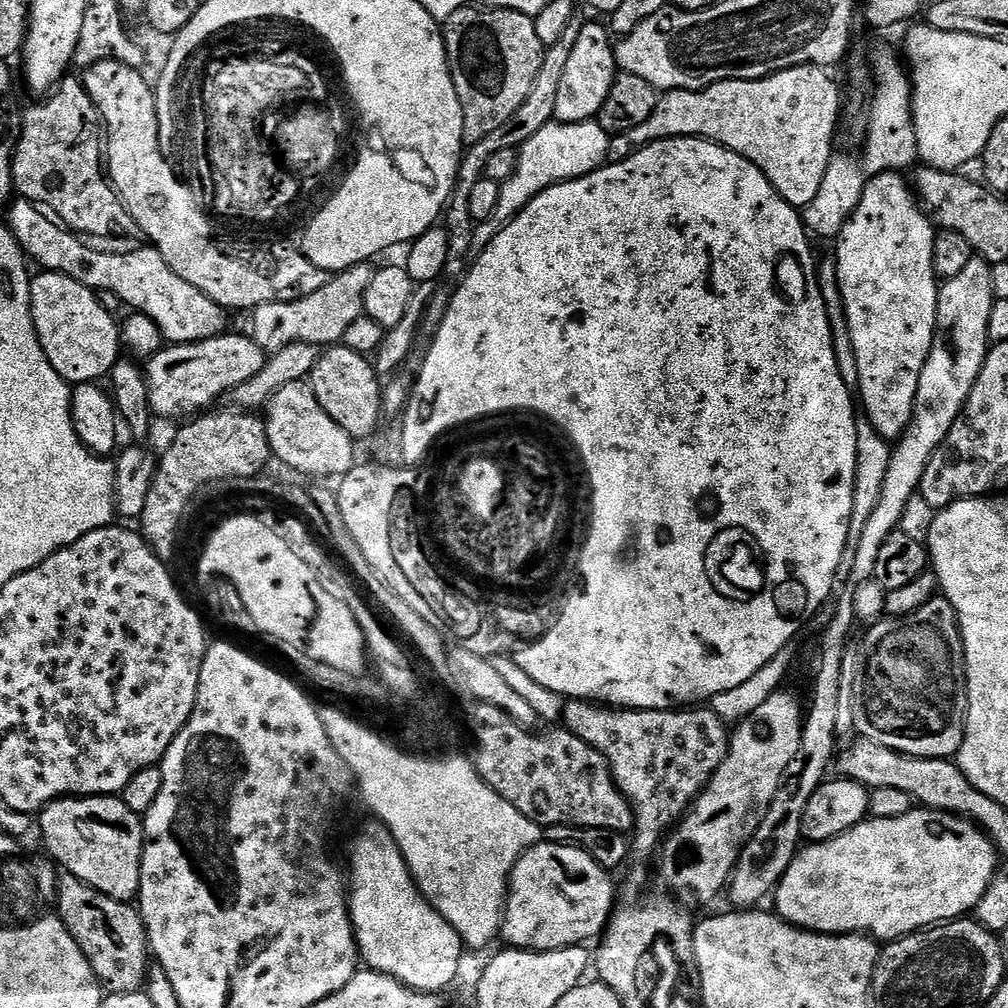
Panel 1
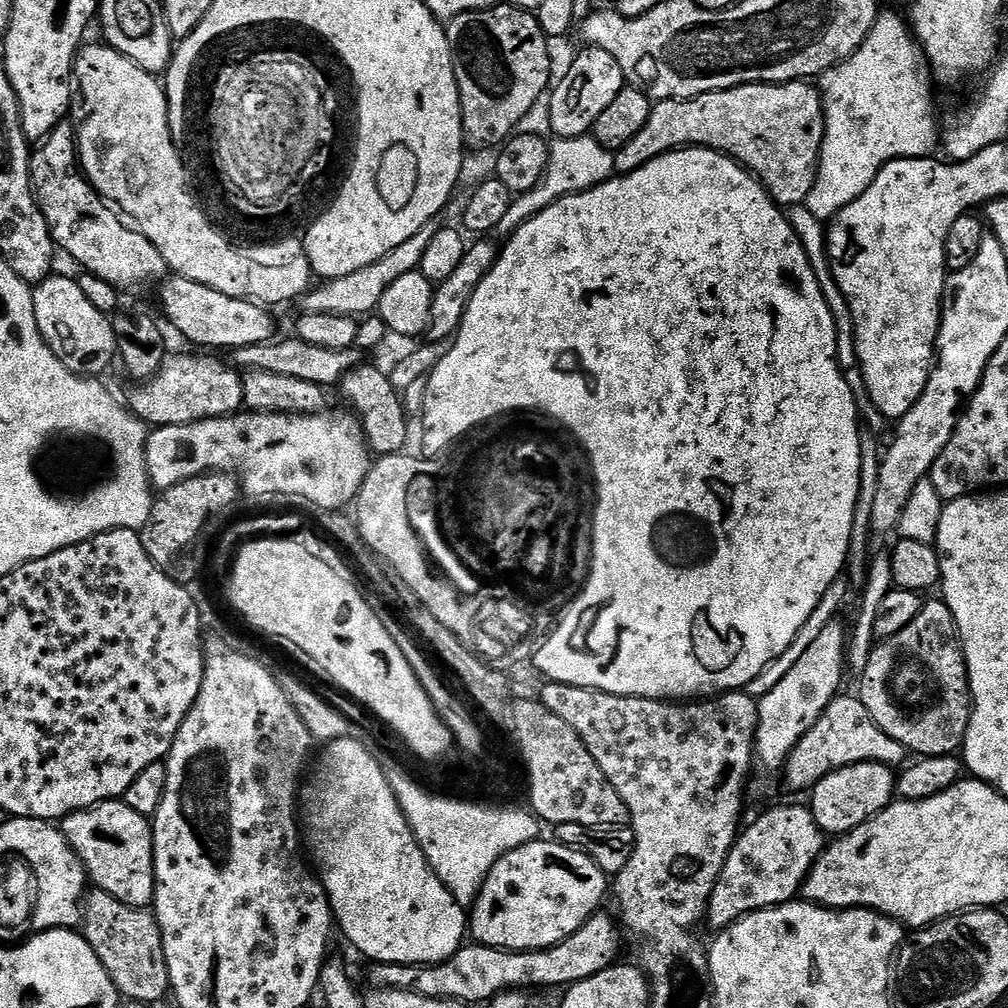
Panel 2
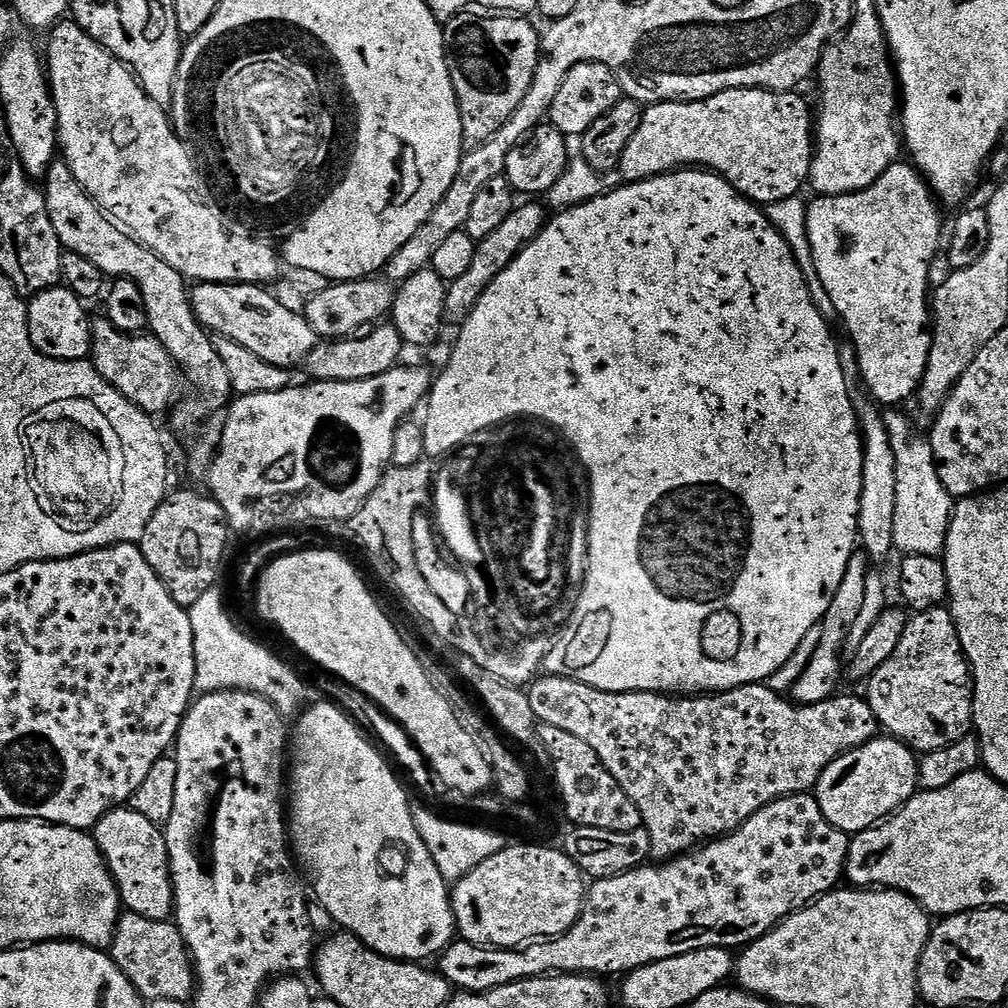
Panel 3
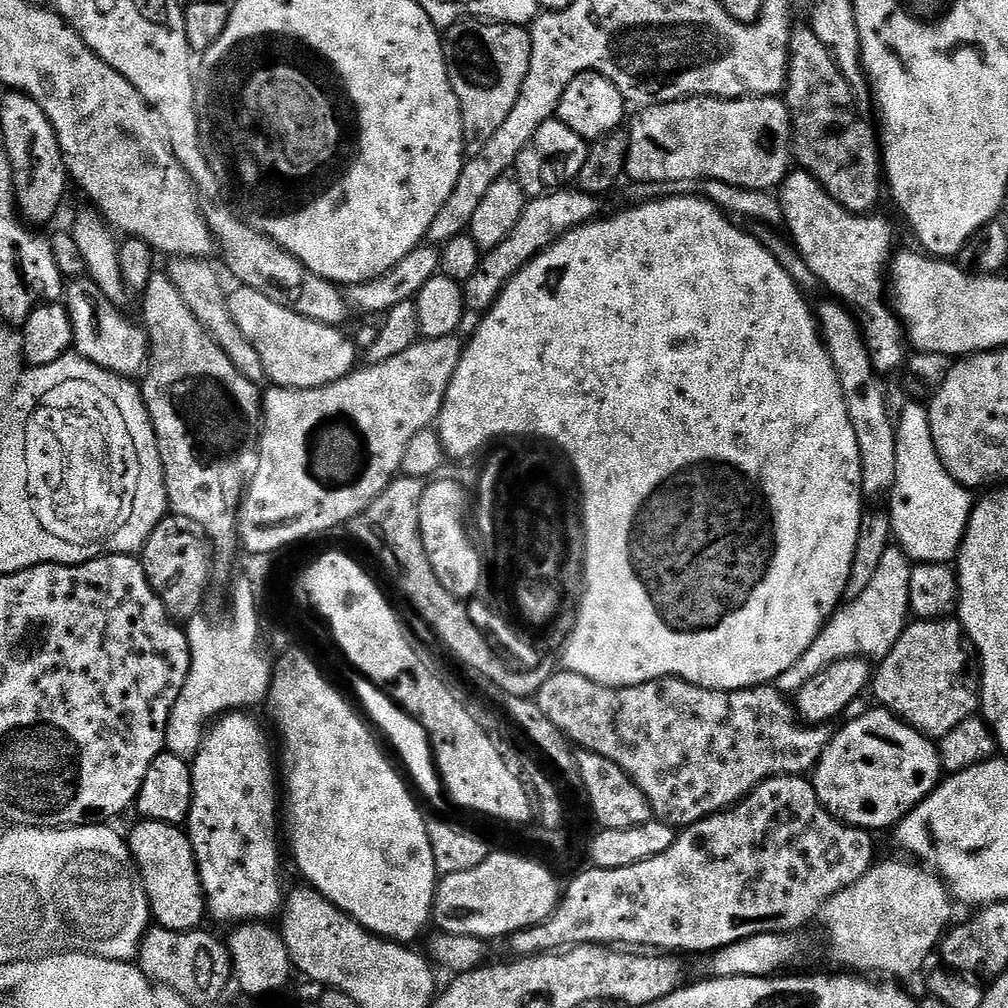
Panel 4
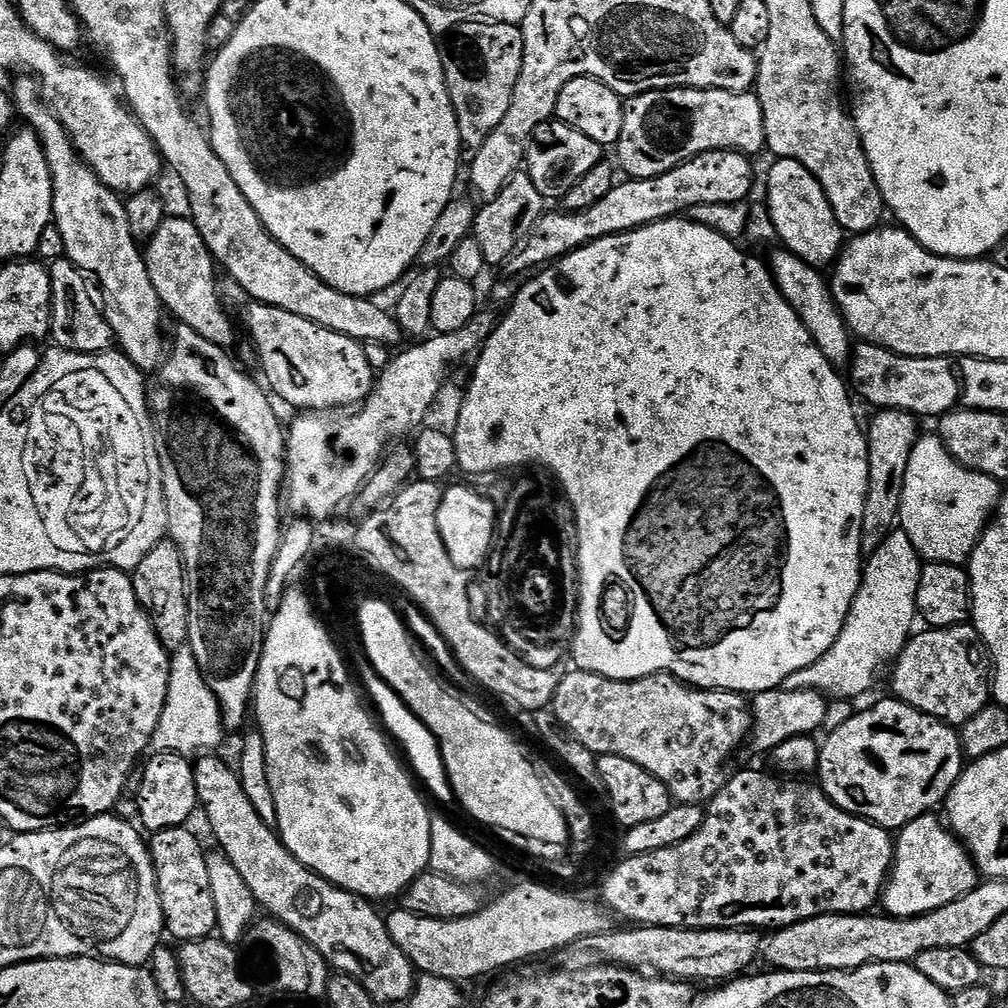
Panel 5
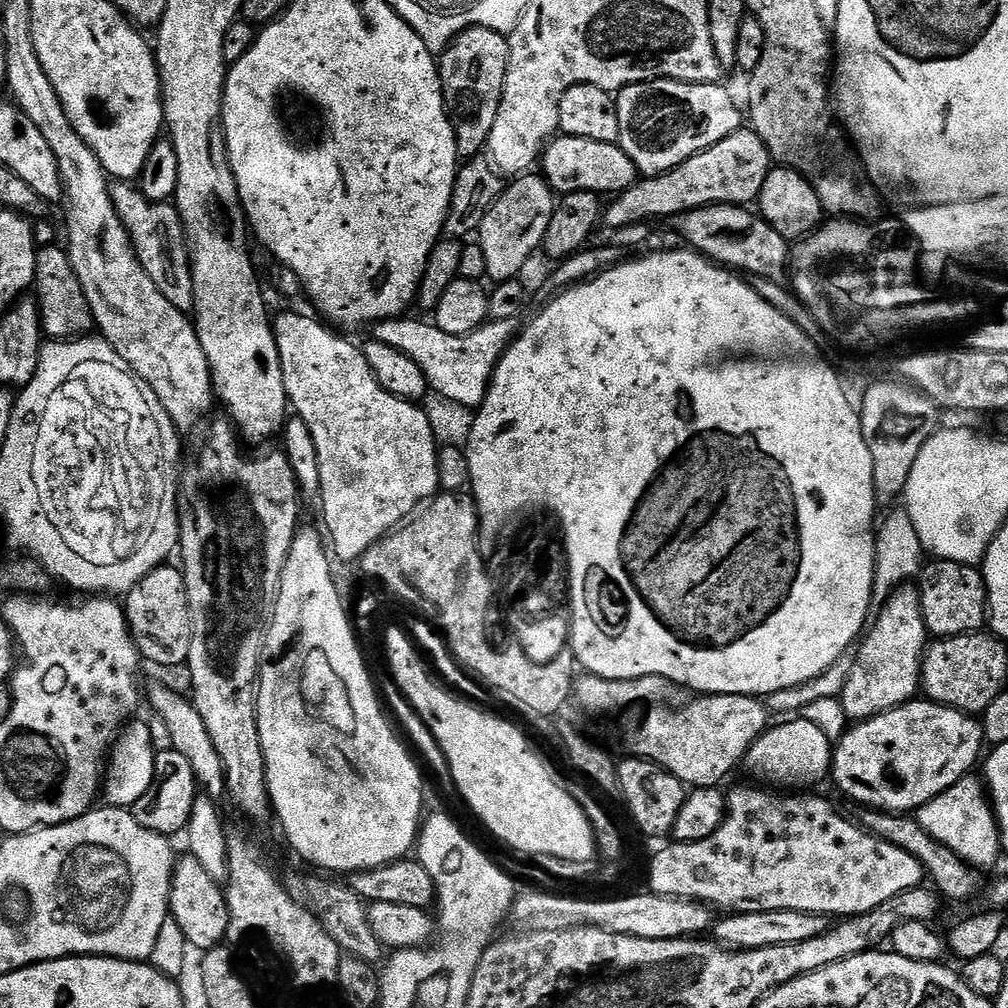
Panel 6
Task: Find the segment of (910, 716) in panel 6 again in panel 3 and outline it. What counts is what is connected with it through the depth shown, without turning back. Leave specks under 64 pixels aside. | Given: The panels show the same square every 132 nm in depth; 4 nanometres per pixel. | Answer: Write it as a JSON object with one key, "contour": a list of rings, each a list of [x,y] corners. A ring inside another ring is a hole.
{"contour":[[[877,735],[876,739],[842,754],[820,775],[814,795],[820,804],[822,814],[833,826],[846,833],[855,834],[872,828],[882,820],[887,820],[894,812],[900,811],[904,803],[918,791],[918,756],[909,745],[903,744],[895,736]]]}

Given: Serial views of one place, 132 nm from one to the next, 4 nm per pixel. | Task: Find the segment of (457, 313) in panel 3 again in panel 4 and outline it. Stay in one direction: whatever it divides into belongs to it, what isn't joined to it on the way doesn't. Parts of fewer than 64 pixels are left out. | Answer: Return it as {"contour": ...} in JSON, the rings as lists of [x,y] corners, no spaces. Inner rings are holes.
{"contour":[[[565,186],[557,188],[555,192],[550,192],[546,196],[531,197],[525,203],[522,218],[518,218],[514,230],[510,230],[510,234],[506,234],[506,238],[502,238],[498,246],[487,249],[481,255],[478,270],[474,270],[474,275],[462,285],[465,309],[481,314],[489,312],[506,285],[539,252],[544,252],[553,240],[559,240],[572,228],[581,228],[582,225],[597,219],[601,215],[600,203],[602,203],[601,197],[581,192],[576,186]]]}

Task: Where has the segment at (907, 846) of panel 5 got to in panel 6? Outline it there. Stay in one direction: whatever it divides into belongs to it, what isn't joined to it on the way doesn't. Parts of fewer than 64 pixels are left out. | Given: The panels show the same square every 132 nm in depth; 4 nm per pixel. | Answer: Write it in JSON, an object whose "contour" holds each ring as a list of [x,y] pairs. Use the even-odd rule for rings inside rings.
{"contour":[[[979,775],[963,776],[958,782],[954,782],[954,786],[950,786],[950,790],[938,794],[933,800],[921,806],[915,813],[915,817],[928,834],[938,842],[942,842],[942,846],[954,850],[954,854],[958,854],[958,858],[962,858],[973,868],[985,870],[984,868],[992,868],[999,862],[1000,855],[1002,855],[1000,826],[996,822],[996,813],[986,795],[986,785]]]}

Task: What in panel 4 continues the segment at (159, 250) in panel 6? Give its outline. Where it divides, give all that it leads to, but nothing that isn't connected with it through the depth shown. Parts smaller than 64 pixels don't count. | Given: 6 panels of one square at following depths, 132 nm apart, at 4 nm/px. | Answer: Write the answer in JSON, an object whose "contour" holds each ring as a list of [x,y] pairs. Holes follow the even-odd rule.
{"contour":[[[181,256],[169,263],[172,265],[166,268],[166,274],[172,279],[174,286],[178,286],[178,294],[182,294],[182,302],[190,306],[190,314],[194,314],[194,318],[198,318],[202,327],[212,335],[214,342],[226,354],[226,358],[230,358],[230,362],[234,362],[237,370],[250,382],[254,382],[257,386],[263,385],[266,377],[262,358],[258,358],[258,350],[254,350],[254,346],[246,342],[246,334],[238,330],[238,322],[234,322],[230,314],[228,296],[220,285],[220,276],[208,263],[207,259],[195,260],[192,256]]]}

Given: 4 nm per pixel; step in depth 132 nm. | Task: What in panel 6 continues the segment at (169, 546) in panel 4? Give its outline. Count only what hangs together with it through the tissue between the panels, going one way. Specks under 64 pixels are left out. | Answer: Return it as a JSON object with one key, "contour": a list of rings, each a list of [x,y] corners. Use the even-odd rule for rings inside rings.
{"contour":[[[165,562],[159,568],[150,570],[138,586],[126,593],[123,601],[124,616],[128,620],[128,629],[132,632],[132,640],[145,661],[161,664],[164,668],[176,668],[187,665],[192,641],[192,623],[190,622],[190,606],[186,598],[186,582],[183,571],[179,567],[171,568]]]}

